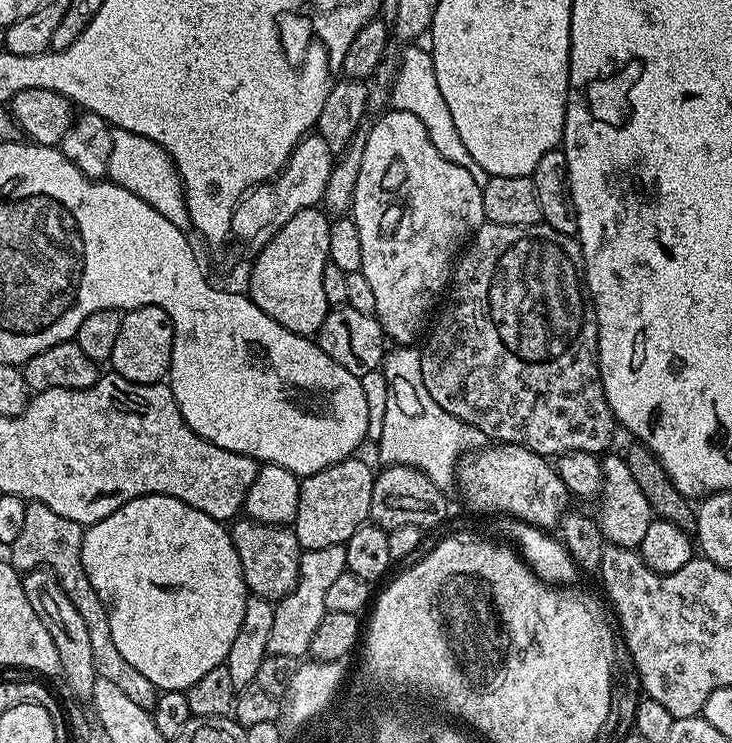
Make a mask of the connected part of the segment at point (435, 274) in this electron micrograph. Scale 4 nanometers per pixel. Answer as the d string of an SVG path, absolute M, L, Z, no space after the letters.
M395 110L389 113L389 116L378 117L376 125L367 129L368 146L362 150L362 170L358 170L350 219L358 226L358 234L362 237L359 272L374 289L374 315L393 345L412 346L421 339L433 315L436 299L445 295L462 249L486 223L482 206L484 189L470 178L470 170L454 162L446 162L446 158L438 154L419 118Z

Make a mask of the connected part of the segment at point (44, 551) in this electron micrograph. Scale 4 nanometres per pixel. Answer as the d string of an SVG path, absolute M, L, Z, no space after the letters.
M26 503L26 518L23 519L22 532L10 545L10 563L17 572L23 574L32 571L34 568L47 566L52 573L60 580L62 590L74 602L74 610L86 622L86 630L90 634L90 651L94 654L94 670L97 677L106 682L114 682L120 689L130 697L138 706L151 710L156 705L158 690L145 678L138 674L122 654L118 654L118 646L110 638L110 618L106 614L106 606L102 598L90 586L90 578L82 566L82 542L84 541L84 528L78 522L70 522L70 518L62 518L62 514L54 514L50 506Z

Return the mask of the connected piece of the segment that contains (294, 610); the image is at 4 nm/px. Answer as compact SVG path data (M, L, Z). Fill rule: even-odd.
M343 544L325 548L309 548L301 551L298 582L290 594L286 594L274 607L274 626L270 626L268 651L271 654L286 654L304 658L308 656L310 638L318 630L326 612L326 589L346 570L346 550Z

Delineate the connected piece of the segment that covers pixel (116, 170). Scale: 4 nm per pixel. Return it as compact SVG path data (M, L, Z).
M113 128L111 132L111 156L107 177L113 184L130 190L142 198L152 209L179 228L189 227L189 212L185 204L183 184L176 165L169 155L152 139L132 131Z

